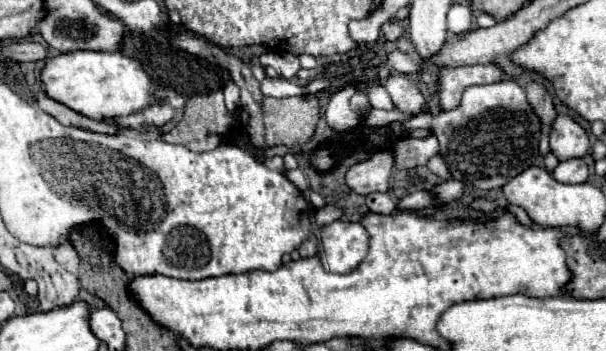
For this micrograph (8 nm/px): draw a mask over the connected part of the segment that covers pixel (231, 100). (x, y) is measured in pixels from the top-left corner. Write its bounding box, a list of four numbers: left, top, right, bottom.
[223,80,239,112]

